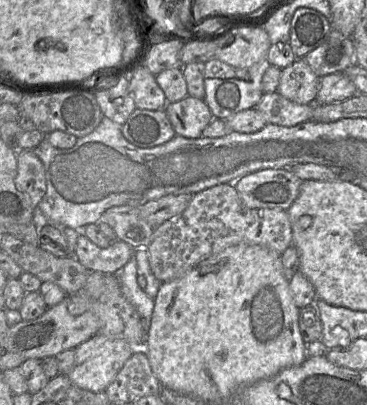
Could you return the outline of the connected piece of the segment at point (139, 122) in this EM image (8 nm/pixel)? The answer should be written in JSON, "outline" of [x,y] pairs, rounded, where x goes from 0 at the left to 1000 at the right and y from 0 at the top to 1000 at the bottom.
{"outline":[[[371,267],[330,311],[338,341],[381,365],[414,365],[466,346],[477,323],[447,272]]]}

